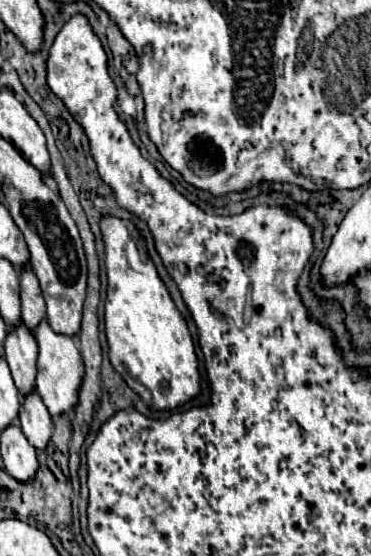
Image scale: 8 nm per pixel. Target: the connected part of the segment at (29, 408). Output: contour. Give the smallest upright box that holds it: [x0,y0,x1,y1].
[19,393,53,449]

